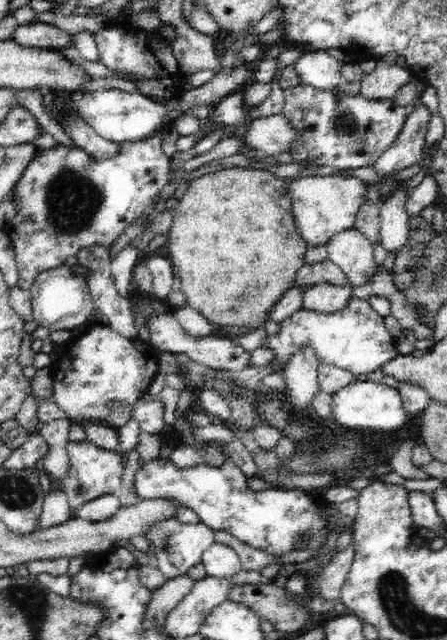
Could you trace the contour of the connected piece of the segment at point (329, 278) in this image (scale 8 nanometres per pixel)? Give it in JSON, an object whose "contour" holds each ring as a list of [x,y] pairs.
{"contour":[[[332,261],[304,264],[298,269],[295,281],[291,287],[306,287],[320,283],[346,285],[347,278],[343,271]]]}

